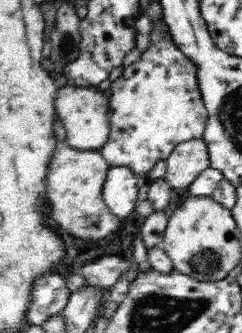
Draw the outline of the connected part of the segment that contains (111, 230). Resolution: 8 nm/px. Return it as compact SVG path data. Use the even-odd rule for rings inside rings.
M63 144L53 153L46 184L49 216L68 234L85 242L116 236L122 218L115 216L102 199L102 188L110 166L99 151L75 151Z

